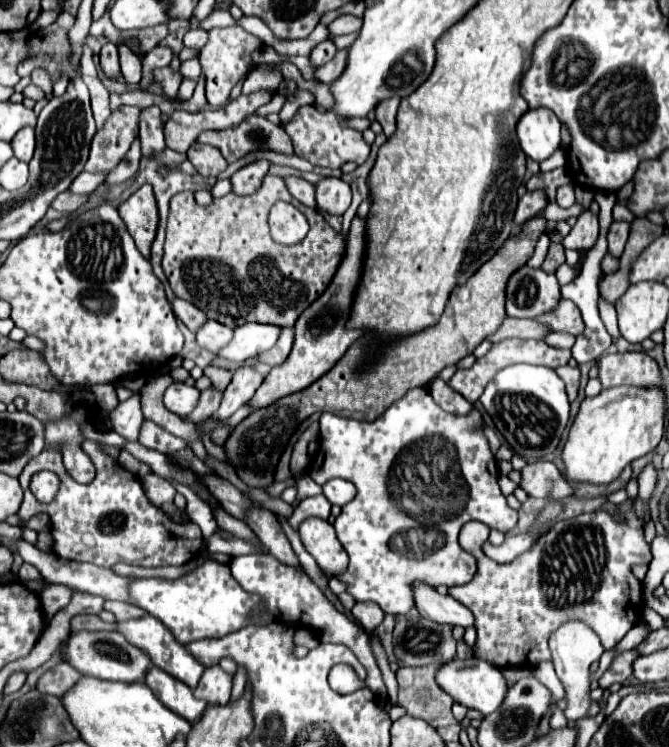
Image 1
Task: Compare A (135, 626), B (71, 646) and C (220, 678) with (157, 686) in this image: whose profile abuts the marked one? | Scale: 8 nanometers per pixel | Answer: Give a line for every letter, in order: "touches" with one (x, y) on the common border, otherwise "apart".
A: touches (172, 676)
B: touches (146, 671)
C: touches (199, 698)

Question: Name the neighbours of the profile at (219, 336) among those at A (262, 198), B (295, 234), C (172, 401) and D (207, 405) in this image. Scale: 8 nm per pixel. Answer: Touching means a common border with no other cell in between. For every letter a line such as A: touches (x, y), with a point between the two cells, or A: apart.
A: touches (221, 323)
B: apart
C: apart
D: apart

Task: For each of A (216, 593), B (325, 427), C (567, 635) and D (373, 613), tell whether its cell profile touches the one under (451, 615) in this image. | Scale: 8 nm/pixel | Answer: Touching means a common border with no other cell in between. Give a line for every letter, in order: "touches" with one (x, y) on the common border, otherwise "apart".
A: apart
B: touches (412, 590)
C: apart
D: apart

